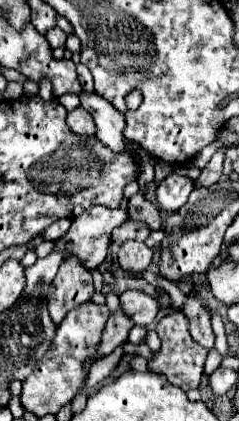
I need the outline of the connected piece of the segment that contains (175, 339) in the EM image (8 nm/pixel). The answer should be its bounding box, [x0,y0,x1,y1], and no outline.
[149,311,209,391]

